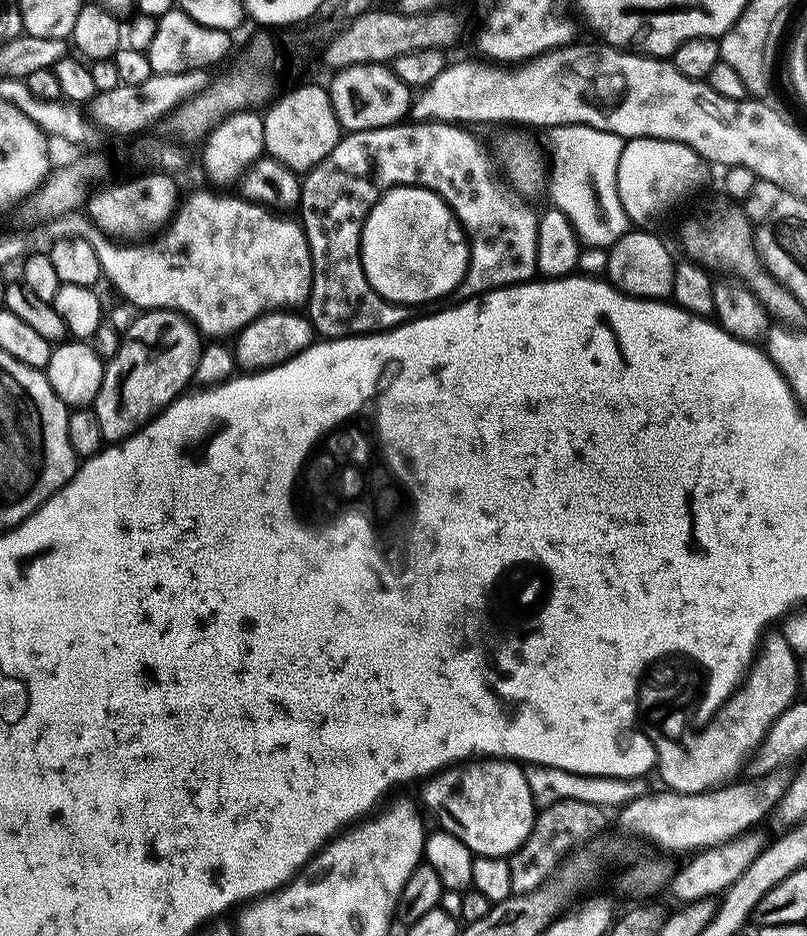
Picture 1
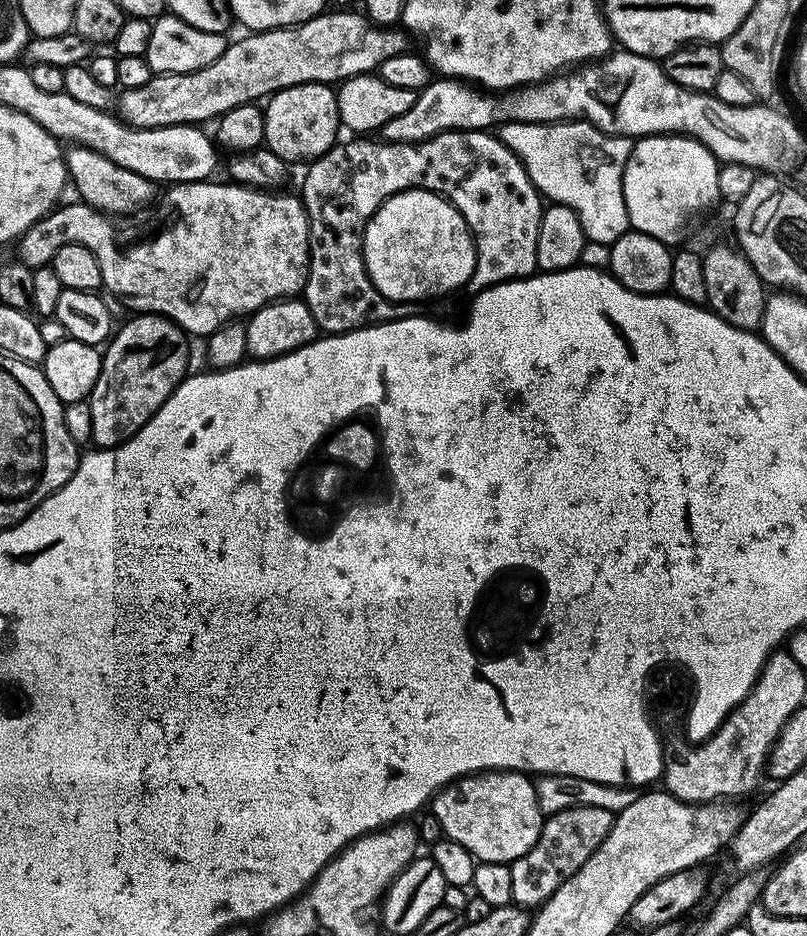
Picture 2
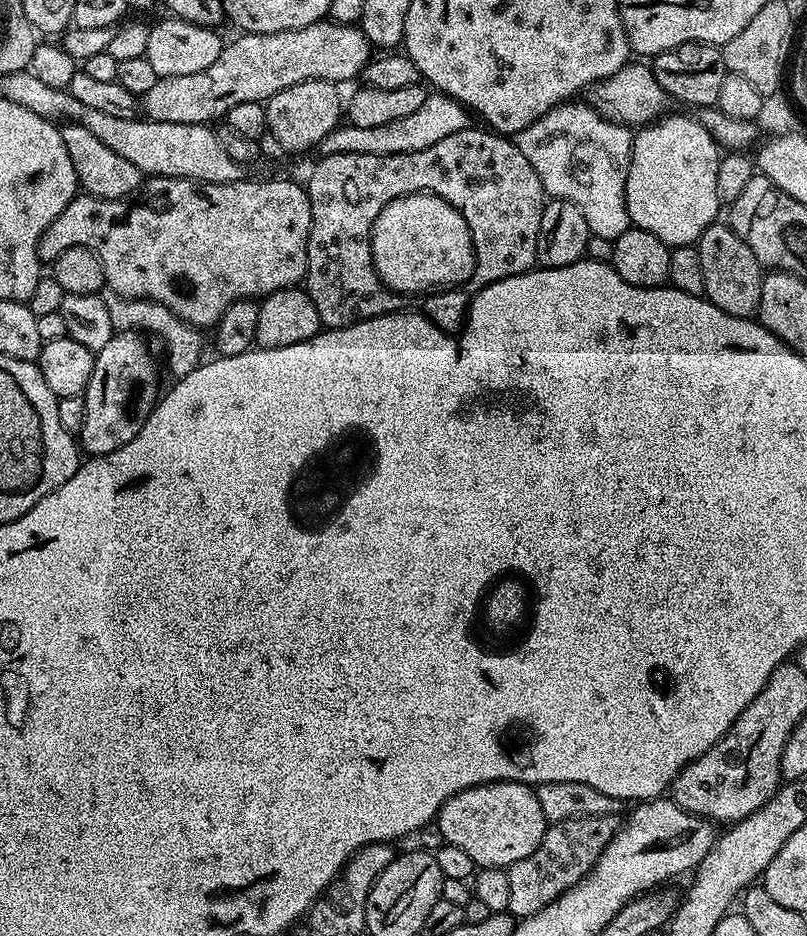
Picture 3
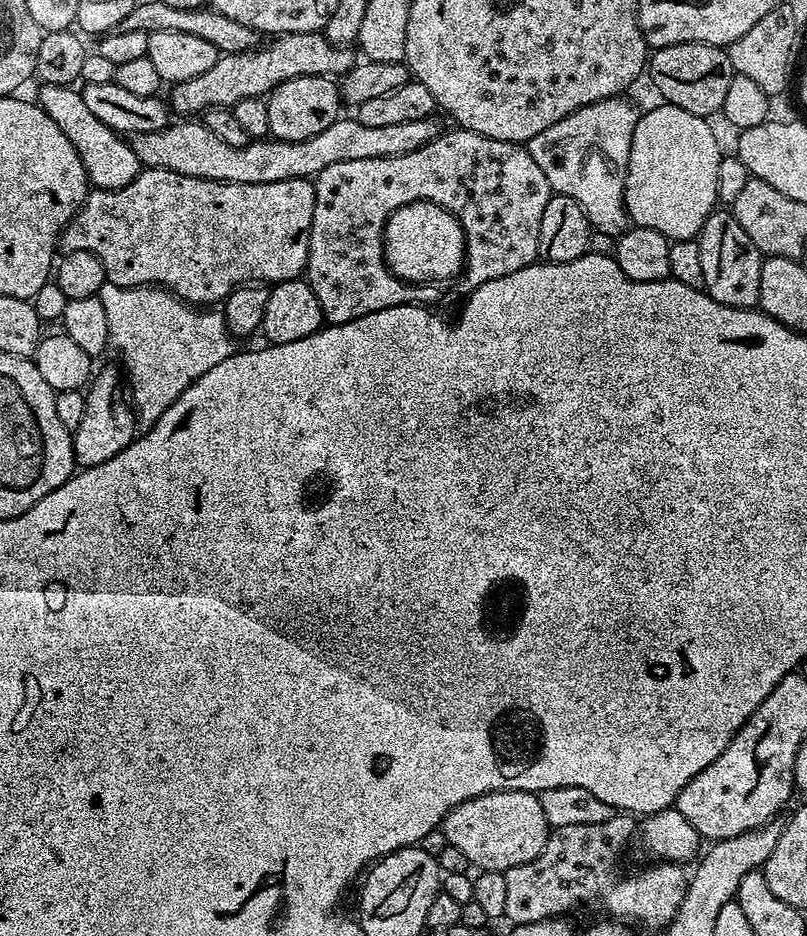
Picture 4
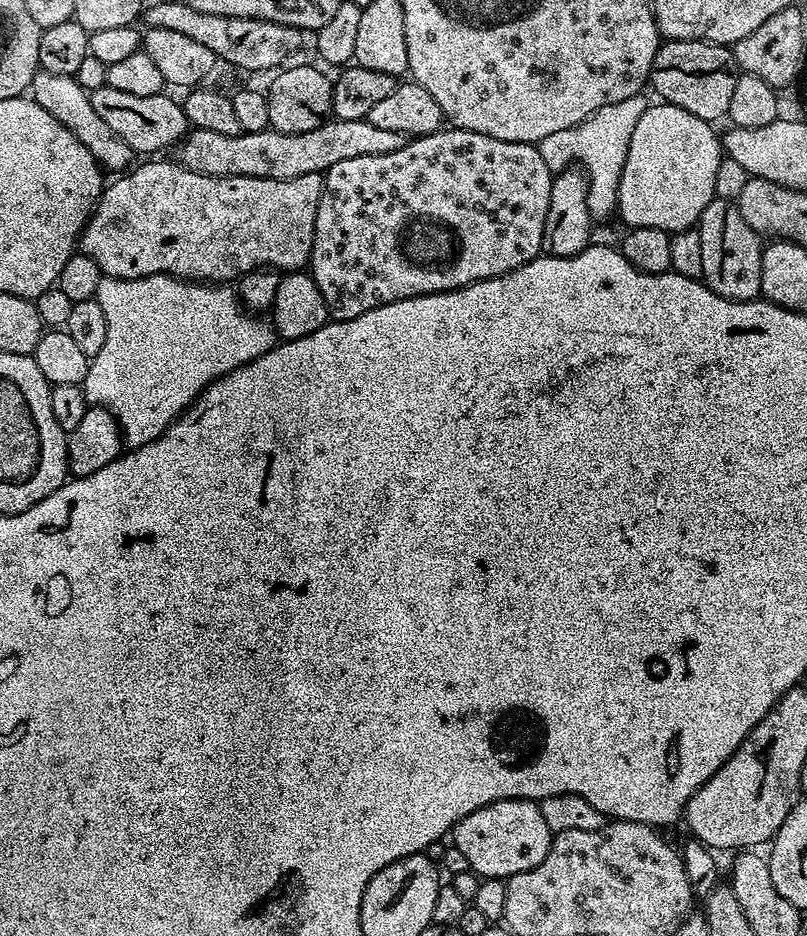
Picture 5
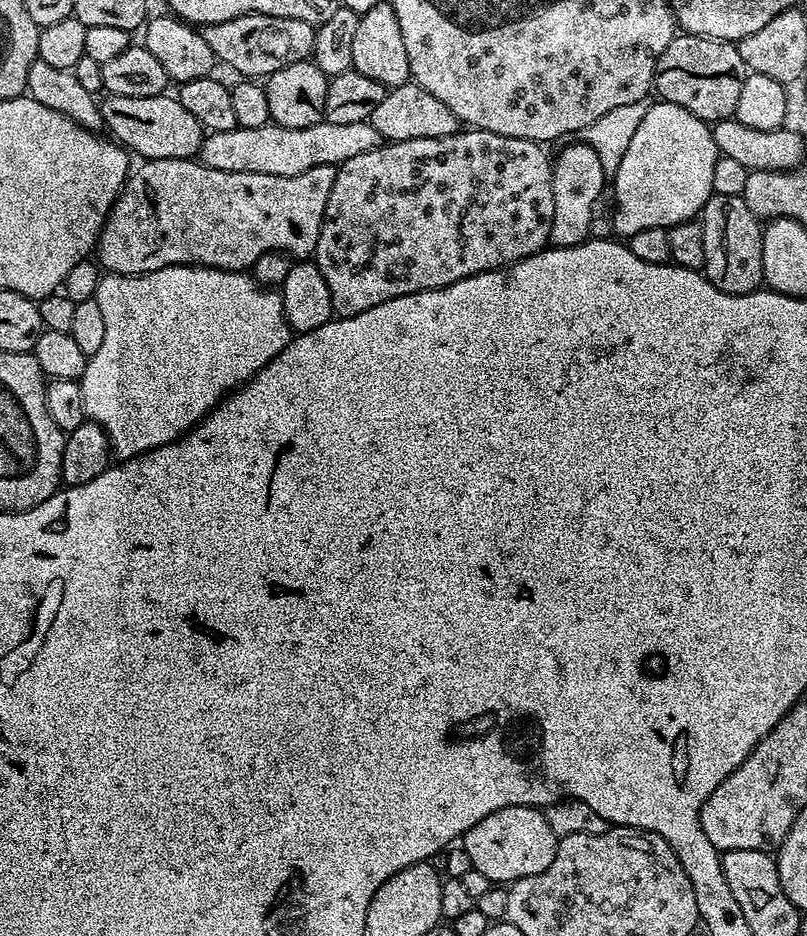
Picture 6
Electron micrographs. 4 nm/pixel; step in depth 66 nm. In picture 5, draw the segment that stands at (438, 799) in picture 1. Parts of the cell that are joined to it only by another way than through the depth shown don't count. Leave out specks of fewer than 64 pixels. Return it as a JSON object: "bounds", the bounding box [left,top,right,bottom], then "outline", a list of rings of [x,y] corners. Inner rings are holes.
{"bounds":[451,800,554,878],"outline":[[[499,800],[482,806],[454,825],[451,843],[466,857],[469,869],[481,878],[507,878],[534,870],[552,845],[554,833],[542,819],[542,810],[535,800]]]}

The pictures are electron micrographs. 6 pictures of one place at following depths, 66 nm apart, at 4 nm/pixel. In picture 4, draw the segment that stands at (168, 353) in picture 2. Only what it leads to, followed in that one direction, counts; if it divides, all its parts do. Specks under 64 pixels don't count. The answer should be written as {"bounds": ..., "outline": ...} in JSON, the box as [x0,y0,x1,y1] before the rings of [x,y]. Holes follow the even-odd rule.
{"bounds":[72,368,138,469],"outline":[[[104,368],[93,375],[86,388],[84,401],[86,410],[82,414],[82,422],[78,430],[72,433],[72,449],[77,465],[81,469],[93,468],[102,462],[110,462],[114,454],[126,450],[133,440],[137,439],[138,421],[136,413],[129,401],[120,397],[120,384],[122,388],[122,376],[119,371],[112,368]]]}

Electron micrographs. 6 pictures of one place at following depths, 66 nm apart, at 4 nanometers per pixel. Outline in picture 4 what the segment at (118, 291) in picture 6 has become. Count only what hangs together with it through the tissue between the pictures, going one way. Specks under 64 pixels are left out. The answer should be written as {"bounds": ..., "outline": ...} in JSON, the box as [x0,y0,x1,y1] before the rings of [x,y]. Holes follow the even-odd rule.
{"bounds":[99,282,234,426],"outline":[[[105,282],[99,294],[102,307],[106,310],[109,345],[120,355],[124,363],[126,384],[132,387],[130,403],[141,425],[151,426],[162,418],[162,414],[178,397],[189,388],[206,370],[214,370],[218,362],[226,362],[234,351],[234,337],[229,334],[223,311],[201,310],[187,304],[167,288],[123,288]]]}

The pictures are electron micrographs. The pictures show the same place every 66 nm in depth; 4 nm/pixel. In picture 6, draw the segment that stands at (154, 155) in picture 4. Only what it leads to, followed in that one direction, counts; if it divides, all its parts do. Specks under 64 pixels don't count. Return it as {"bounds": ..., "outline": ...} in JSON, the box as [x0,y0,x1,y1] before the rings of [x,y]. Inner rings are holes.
{"bounds":[198,119,382,176],"outline":[[[323,119],[314,126],[287,128],[281,124],[267,123],[257,128],[241,128],[208,132],[198,153],[200,163],[214,170],[245,172],[246,174],[278,174],[293,176],[314,166],[345,164],[358,154],[379,148],[382,141],[371,122],[350,122],[347,126]]]}

